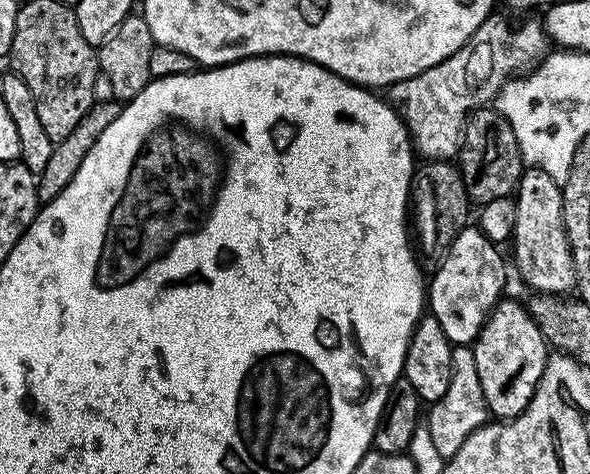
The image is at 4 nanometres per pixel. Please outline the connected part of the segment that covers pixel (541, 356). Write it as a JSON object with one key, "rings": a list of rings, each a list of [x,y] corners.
{"rings":[[[509,298],[499,300],[472,347],[487,409],[498,418],[520,415],[528,406],[548,359],[548,344],[527,312],[527,305]]]}

